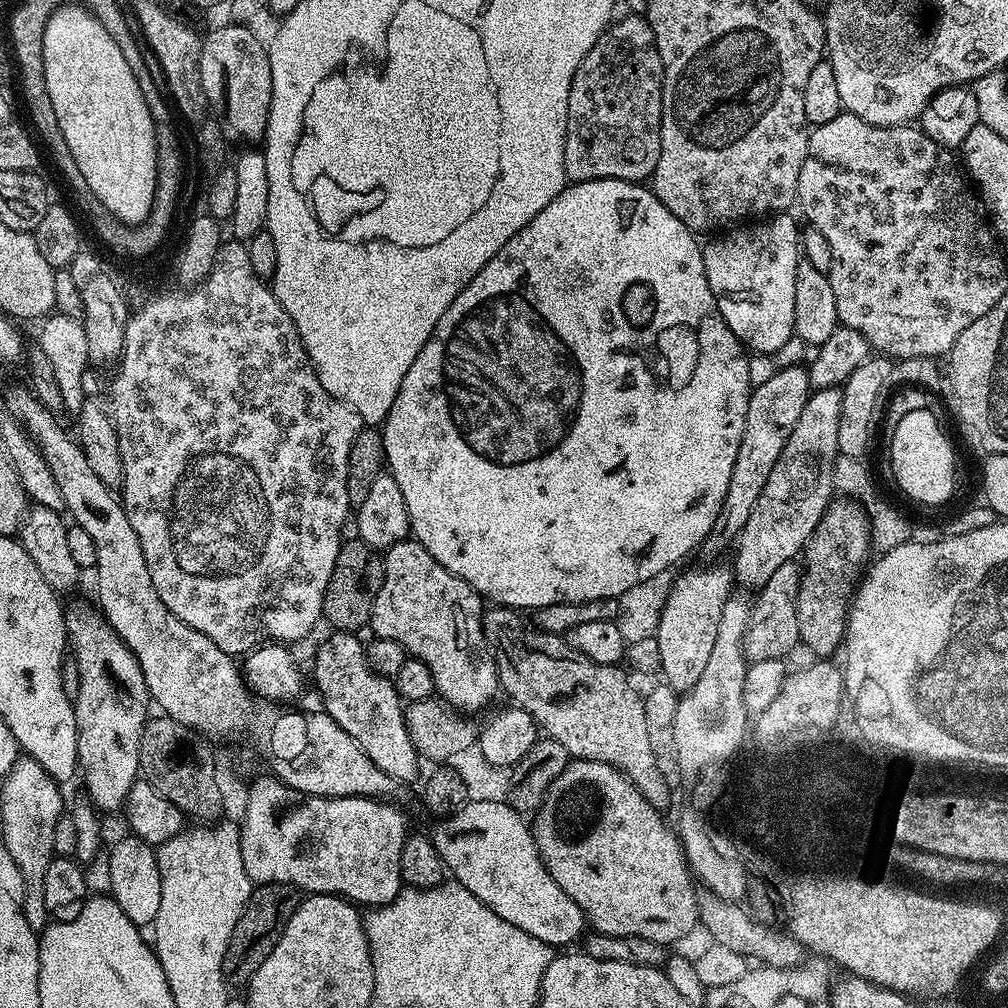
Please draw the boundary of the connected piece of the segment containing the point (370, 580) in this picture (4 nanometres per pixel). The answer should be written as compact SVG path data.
M359 538L345 539L334 562L334 574L330 574L330 582L326 586L323 619L329 620L333 629L350 633L365 627L371 621L372 607L383 581L384 562L381 553Z

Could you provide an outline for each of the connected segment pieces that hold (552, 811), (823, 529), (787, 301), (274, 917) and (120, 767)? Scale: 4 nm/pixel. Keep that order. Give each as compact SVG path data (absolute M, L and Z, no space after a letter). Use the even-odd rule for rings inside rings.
M573 759L554 778L540 807L530 820L538 854L554 882L584 912L584 919L602 936L637 936L671 946L698 928L697 887L677 833L664 825L658 809L611 764Z
M833 499L802 553L798 630L800 644L808 647L813 657L831 657L831 652L843 645L848 609L852 607L852 597L869 563L868 550L872 547L872 528L865 509L853 499Z
M776 214L749 223L752 224L749 228L733 227L728 230L733 232L717 235L712 238L717 240L705 243L702 248L706 282L710 282L716 309L752 354L776 354L794 336L794 278L802 259L802 228L788 215L792 214Z
M262 884L253 887L252 899L242 910L234 930L230 934L228 949L224 955L225 973L233 981L241 980L247 982L251 980L252 975L266 962L270 950L278 942L278 938L284 933L286 922L294 914L294 910L299 906L301 897L285 884Z
M80 604L67 609L64 621L68 627L68 643L71 655L78 666L78 694L74 701L76 710L76 741L78 742L79 771L84 772L84 788L87 799L101 813L119 813L124 806L133 784L141 775L139 766L139 742L144 725L150 719L150 697L148 687L142 678L142 670L134 654L120 640L120 635L108 625L107 620L95 607Z

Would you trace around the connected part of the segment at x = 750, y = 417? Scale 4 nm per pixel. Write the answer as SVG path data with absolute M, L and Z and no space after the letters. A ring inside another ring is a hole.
M804 366L777 367L772 378L762 386L753 387L746 410L746 430L742 430L742 446L738 446L734 474L730 474L730 486L726 486L724 508L703 542L703 551L716 556L728 543L731 545L739 537L740 531L746 526L746 518L750 518L750 510L754 510L754 502L758 502L758 494L762 494L762 486L766 486L766 478L770 478L770 470L774 470L774 462L778 462L778 454L782 454L794 425L802 415L802 406L806 406L809 395L808 370Z

